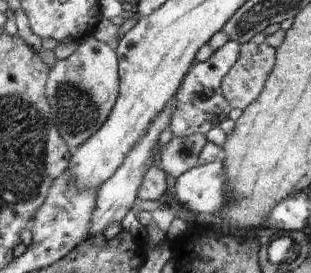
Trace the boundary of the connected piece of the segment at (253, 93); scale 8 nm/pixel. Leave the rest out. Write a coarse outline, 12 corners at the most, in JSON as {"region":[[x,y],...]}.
{"region":[[274,44],[240,45],[221,80],[231,108],[248,107],[277,62]]}

